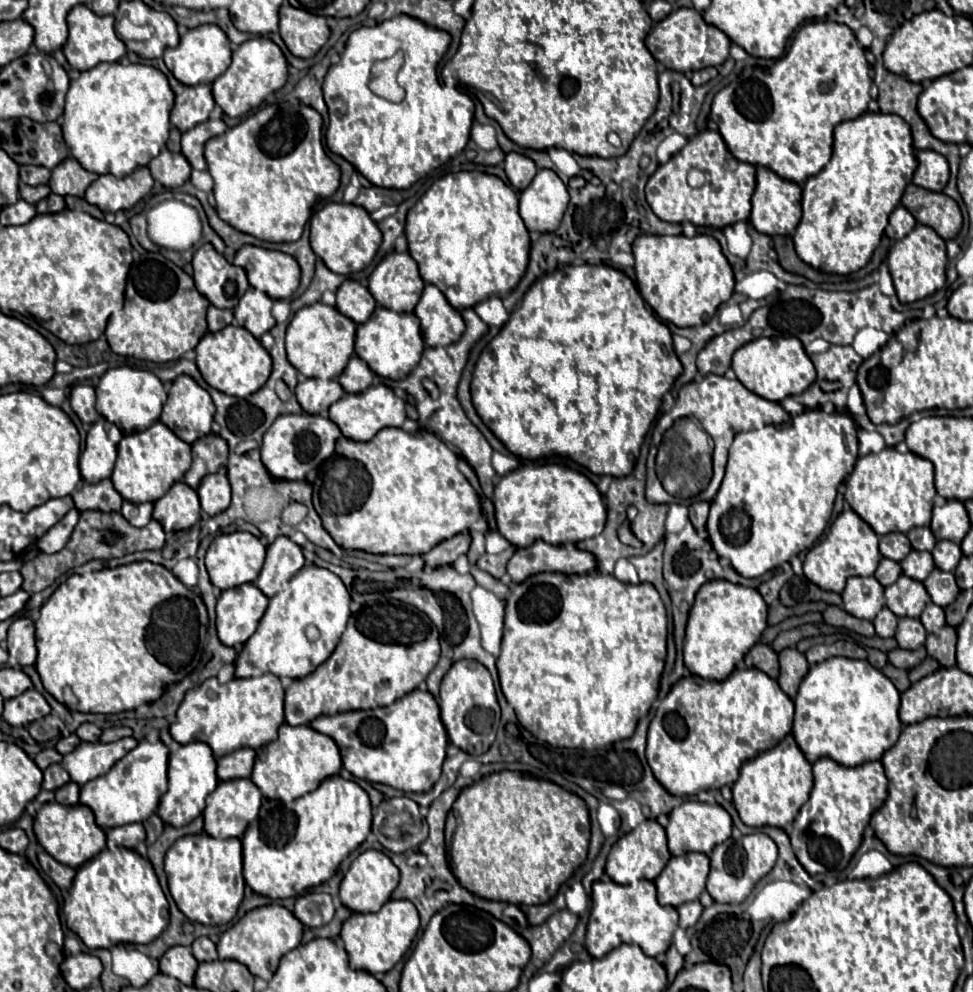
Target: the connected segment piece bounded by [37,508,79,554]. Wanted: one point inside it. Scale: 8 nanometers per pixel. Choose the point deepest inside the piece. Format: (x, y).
(55, 539)

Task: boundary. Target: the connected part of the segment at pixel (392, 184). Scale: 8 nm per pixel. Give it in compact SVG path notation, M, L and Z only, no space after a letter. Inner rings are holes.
M395 16L375 26L361 26L355 32L351 32L341 60L329 68L323 82L323 94L329 108L327 146L331 152L349 160L371 184L399 190L409 188L421 176L435 170L437 166L441 166L443 162L447 162L465 148L473 124L475 104L469 96L461 96L461 92L457 90L445 90L435 72L435 66L447 52L449 44L451 44L449 32L443 32L439 28L427 28L427 24L423 24L421 20L411 20L411 16ZM397 50L403 50L405 54L405 64L397 78L397 82L407 92L401 104L393 104L387 102L385 98L379 98L367 86L371 76L371 64L379 58L393 56Z

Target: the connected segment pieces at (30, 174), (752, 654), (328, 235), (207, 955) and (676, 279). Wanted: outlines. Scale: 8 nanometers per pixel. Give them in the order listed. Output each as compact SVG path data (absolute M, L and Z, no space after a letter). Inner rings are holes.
M29 164L29 166L19 166L19 176L21 176L21 182L25 182L29 186L39 186L39 184L49 182L51 172L45 166Z
M755 644L747 656L745 656L745 664L763 670L767 676L771 676L773 680L779 676L779 660L777 660L777 652L769 646L769 644Z
M329 202L311 218L311 248L325 262L325 266L337 274L351 274L369 266L381 238L379 226L371 220L367 210L355 204Z
M207 936L197 938L197 940L191 944L191 952L193 952L193 956L195 956L199 962L211 962L211 960L217 958L215 944L213 944Z
M643 234L633 242L633 254L635 252L639 292L643 300L655 310L655 314L665 322L671 322L679 328L701 326L709 322L717 306L727 302L733 294L733 268L713 236L697 234L693 238L687 238L685 234Z

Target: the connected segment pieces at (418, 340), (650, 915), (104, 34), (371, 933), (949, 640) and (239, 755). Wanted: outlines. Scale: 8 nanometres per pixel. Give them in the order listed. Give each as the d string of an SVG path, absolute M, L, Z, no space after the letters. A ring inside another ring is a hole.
M377 306L371 318L357 326L355 338L355 354L369 364L369 368L381 378L399 380L405 378L415 364L419 364L423 354L423 334L419 332L419 320L415 320L413 312L391 312L389 308Z
M597 880L591 896L591 916L587 924L585 946L593 958L605 956L609 950L623 942L637 944L647 956L665 952L671 944L671 936L677 928L679 914L673 906L661 906L657 902L657 890L651 880L637 880L633 884L617 884L613 880Z
M77 4L69 14L67 14L67 24L69 24L69 38L63 46L63 54L67 56L69 64L77 70L89 70L99 62L119 62L127 48L123 40L117 38L115 32L115 18L113 16L97 16L91 12L89 6Z
M389 900L377 912L353 912L341 928L341 940L349 954L349 962L369 974L385 974L391 970L407 952L420 927L417 908L409 900Z
M943 626L939 632L927 636L925 648L931 658L935 658L941 666L949 668L955 666L955 644L957 644L957 630L953 626Z
M239 748L217 760L217 776L219 776L219 780L247 778L247 776L251 776L253 762L255 762L255 750Z

